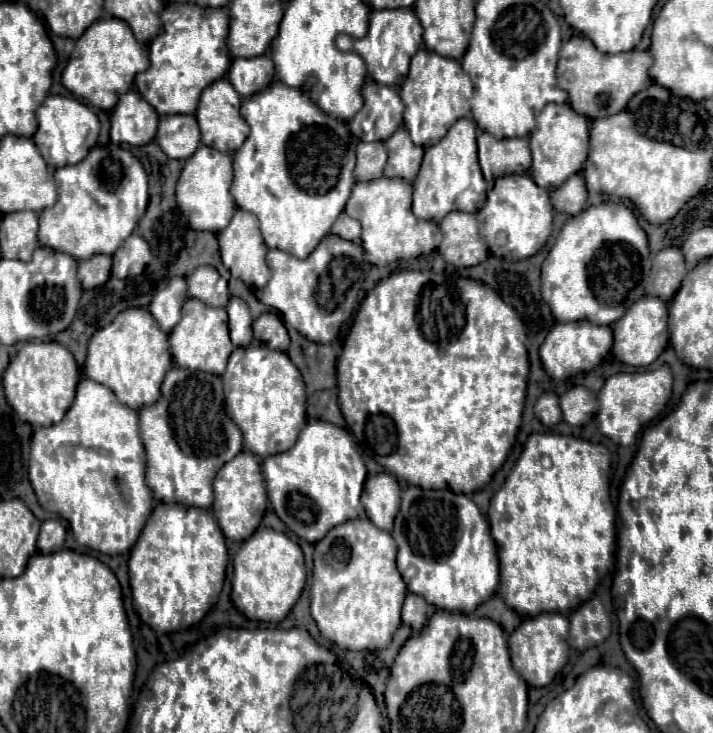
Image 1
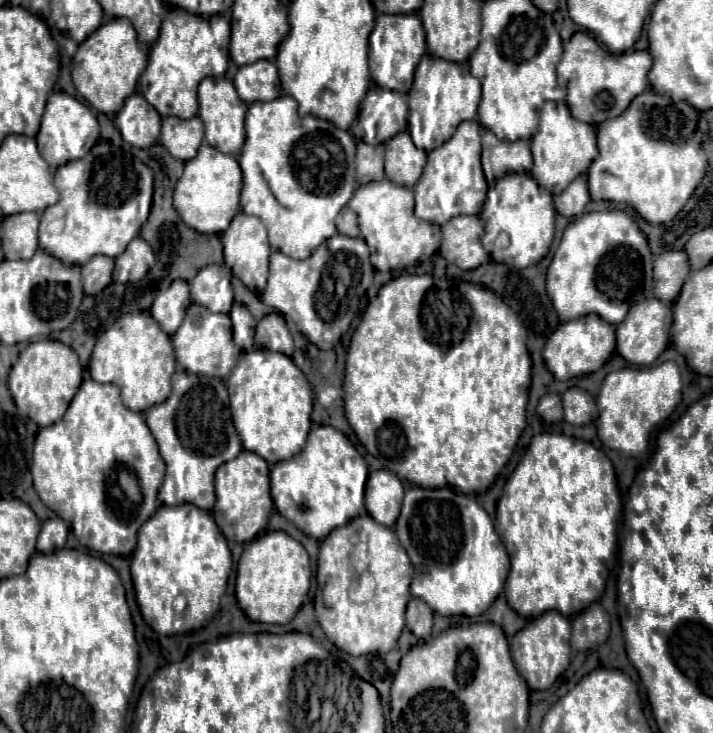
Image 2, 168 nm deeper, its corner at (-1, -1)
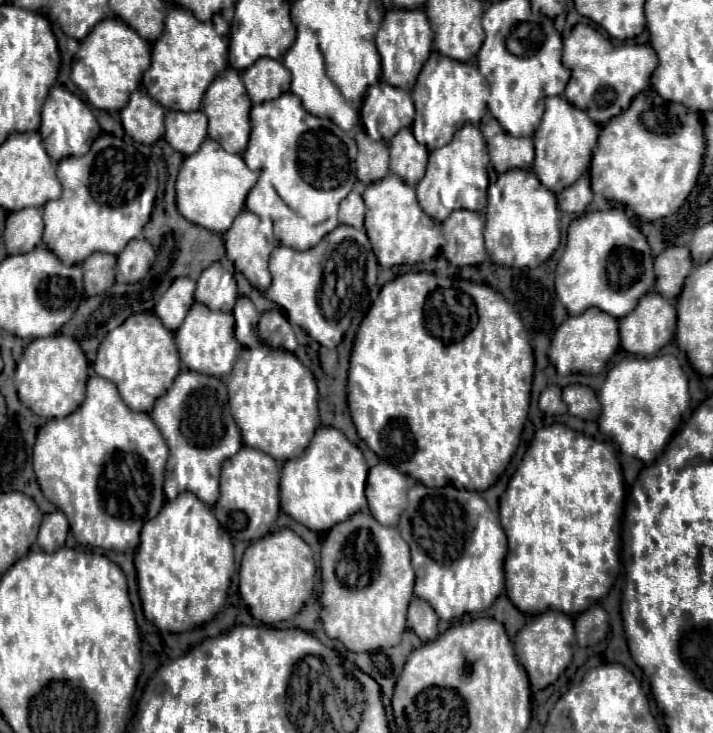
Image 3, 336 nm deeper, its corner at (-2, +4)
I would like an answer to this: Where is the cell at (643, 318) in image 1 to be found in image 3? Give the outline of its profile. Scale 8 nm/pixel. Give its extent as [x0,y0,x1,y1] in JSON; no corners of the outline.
[618,293,676,357]

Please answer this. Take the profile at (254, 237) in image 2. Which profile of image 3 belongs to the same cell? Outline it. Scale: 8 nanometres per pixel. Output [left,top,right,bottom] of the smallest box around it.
[224,209,278,291]

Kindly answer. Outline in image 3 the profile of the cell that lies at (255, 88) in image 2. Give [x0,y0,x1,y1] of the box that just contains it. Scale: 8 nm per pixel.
[242,57,290,103]

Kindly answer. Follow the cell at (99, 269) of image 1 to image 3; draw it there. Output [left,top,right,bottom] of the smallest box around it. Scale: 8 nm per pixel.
[82,253,116,295]

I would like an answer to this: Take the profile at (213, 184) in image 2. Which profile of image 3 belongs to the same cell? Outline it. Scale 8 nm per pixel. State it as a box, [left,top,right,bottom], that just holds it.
[176,139,258,233]

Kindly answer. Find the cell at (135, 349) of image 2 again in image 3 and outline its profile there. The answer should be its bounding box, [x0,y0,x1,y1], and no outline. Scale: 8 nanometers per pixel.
[94,311,180,413]

